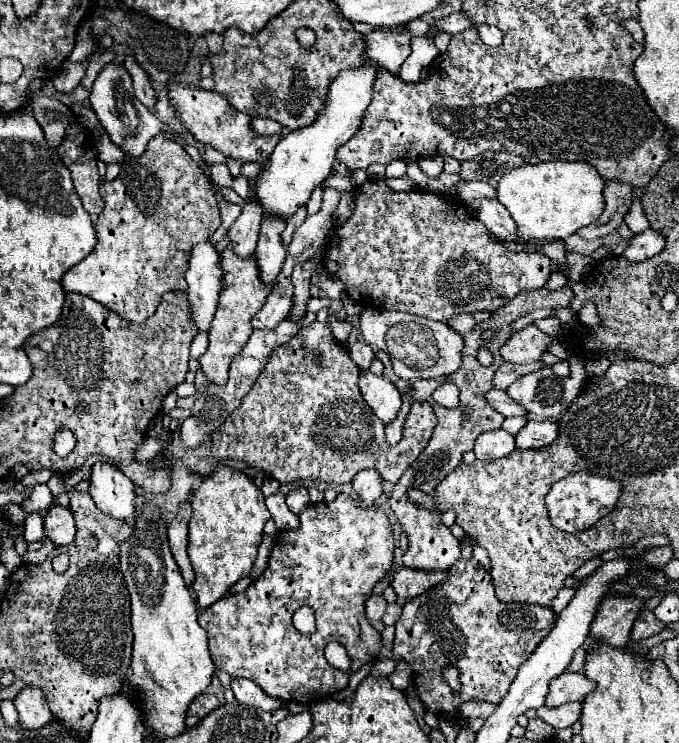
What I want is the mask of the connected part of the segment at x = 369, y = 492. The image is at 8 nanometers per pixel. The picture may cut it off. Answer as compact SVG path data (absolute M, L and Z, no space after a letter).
M377 469L359 471L353 479L353 489L359 493L365 505L373 505L373 501L383 493L383 477L377 473Z

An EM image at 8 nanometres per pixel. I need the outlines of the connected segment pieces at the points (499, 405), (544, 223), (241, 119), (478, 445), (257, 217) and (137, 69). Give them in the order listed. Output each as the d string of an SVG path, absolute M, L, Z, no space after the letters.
M491 389L485 399L489 401L491 407L495 407L499 413L503 413L505 417L513 417L513 415L525 415L525 409L521 409L521 405L517 405L509 395L507 391L501 391L501 389Z
M545 161L523 165L503 175L497 199L517 221L519 239L565 239L599 219L605 209L605 181L585 161Z
M171 83L169 87L169 103L177 111L181 123L185 129L203 145L211 145L217 151L221 151L225 157L241 159L241 161L257 161L257 163L267 163L269 155L273 153L277 141L281 141L281 135L273 137L263 137L253 133L251 129L251 119L249 115L237 111L225 97L221 97L215 91L205 91L201 87L191 87L185 83Z
M497 429L491 433L483 433L475 441L473 451L475 451L477 459L481 459L481 461L495 461L495 459L509 455L513 449L515 449L515 437L503 429Z
M245 201L239 219L233 223L233 227L227 233L231 243L235 245L237 255L249 257L255 251L261 219L263 219L261 209L257 209L257 205L249 205L249 201Z
M125 57L125 67L133 79L133 89L135 89L135 97L151 111L155 113L155 103L157 103L157 93L155 89L151 89L151 83L149 83L149 77L147 73L141 69L141 65L135 63L135 59L131 57Z

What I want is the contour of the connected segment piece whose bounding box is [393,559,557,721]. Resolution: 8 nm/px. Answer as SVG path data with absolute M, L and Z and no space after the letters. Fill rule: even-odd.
M461 559L457 565L449 567L445 581L429 589L427 593L407 601L403 605L401 619L395 625L395 641L393 641L393 657L395 661L407 661L413 669L413 683L419 699L427 709L437 713L439 717L453 717L459 721L457 709L463 701L479 699L489 703L499 703L509 685L513 683L521 663L535 651L535 647L545 639L545 635L555 625L555 611L551 607L533 605L533 603L501 603L495 597L495 589L491 583L491 575L485 567L481 567L475 559ZM453 663L459 669L461 693L453 695L449 685L443 679L443 665Z

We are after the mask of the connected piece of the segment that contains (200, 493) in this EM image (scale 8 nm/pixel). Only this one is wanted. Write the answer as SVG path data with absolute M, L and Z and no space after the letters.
M227 465L215 469L191 493L191 519L189 519L189 559L197 573L193 591L197 605L207 609L219 601L239 579L247 577L257 557L263 525L269 521L265 497L261 489L241 471Z

